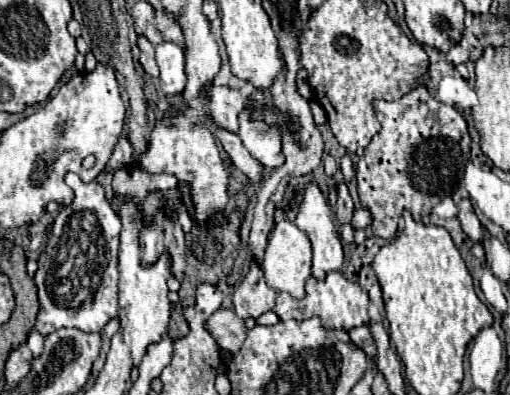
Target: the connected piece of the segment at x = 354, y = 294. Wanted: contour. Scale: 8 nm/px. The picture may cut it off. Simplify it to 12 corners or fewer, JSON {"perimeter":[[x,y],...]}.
{"perimeter":[[340,271],[278,293],[280,321],[318,315],[324,329],[370,323],[368,293]]}

